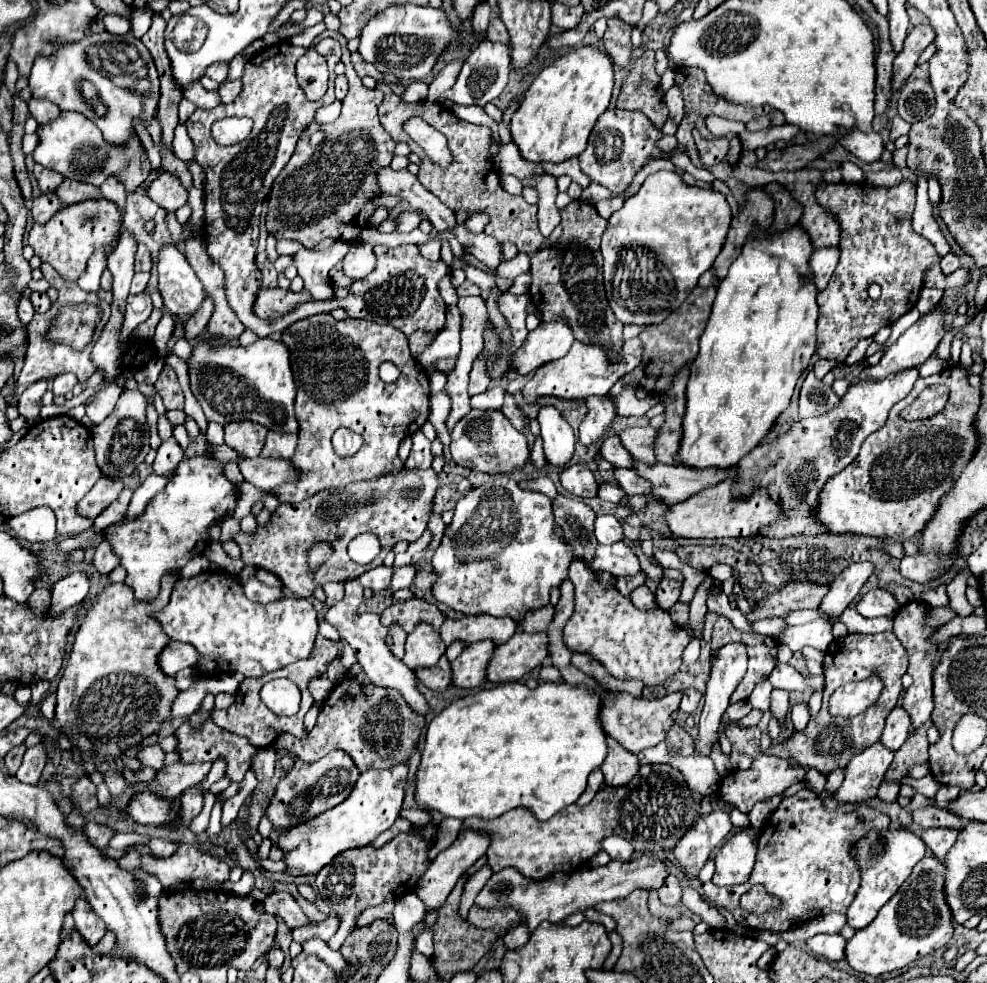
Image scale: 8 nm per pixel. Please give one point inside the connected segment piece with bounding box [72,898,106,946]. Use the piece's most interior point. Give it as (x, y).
(88, 924)

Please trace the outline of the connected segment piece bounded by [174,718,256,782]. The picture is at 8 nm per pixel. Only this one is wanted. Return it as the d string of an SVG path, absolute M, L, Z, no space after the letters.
M210 718L206 720L206 724L200 728L200 732L194 732L190 728L188 722L184 722L182 726L178 726L174 730L174 736L178 740L176 752L180 754L180 762L214 762L216 758L224 758L226 762L226 772L224 776L230 778L230 782L242 782L244 774L250 768L252 756L256 752L256 748L249 744L249 742L236 734L228 734L226 730L220 730Z

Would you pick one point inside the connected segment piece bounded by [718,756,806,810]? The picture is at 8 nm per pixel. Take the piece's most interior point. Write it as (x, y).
(768, 776)

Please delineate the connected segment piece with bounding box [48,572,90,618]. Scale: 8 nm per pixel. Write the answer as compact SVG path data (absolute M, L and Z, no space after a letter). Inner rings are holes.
M70 574L64 580L60 580L54 590L52 590L52 604L48 608L48 616L50 618L58 618L62 616L68 608L80 604L84 600L84 596L88 594L90 582L86 578L86 574Z

